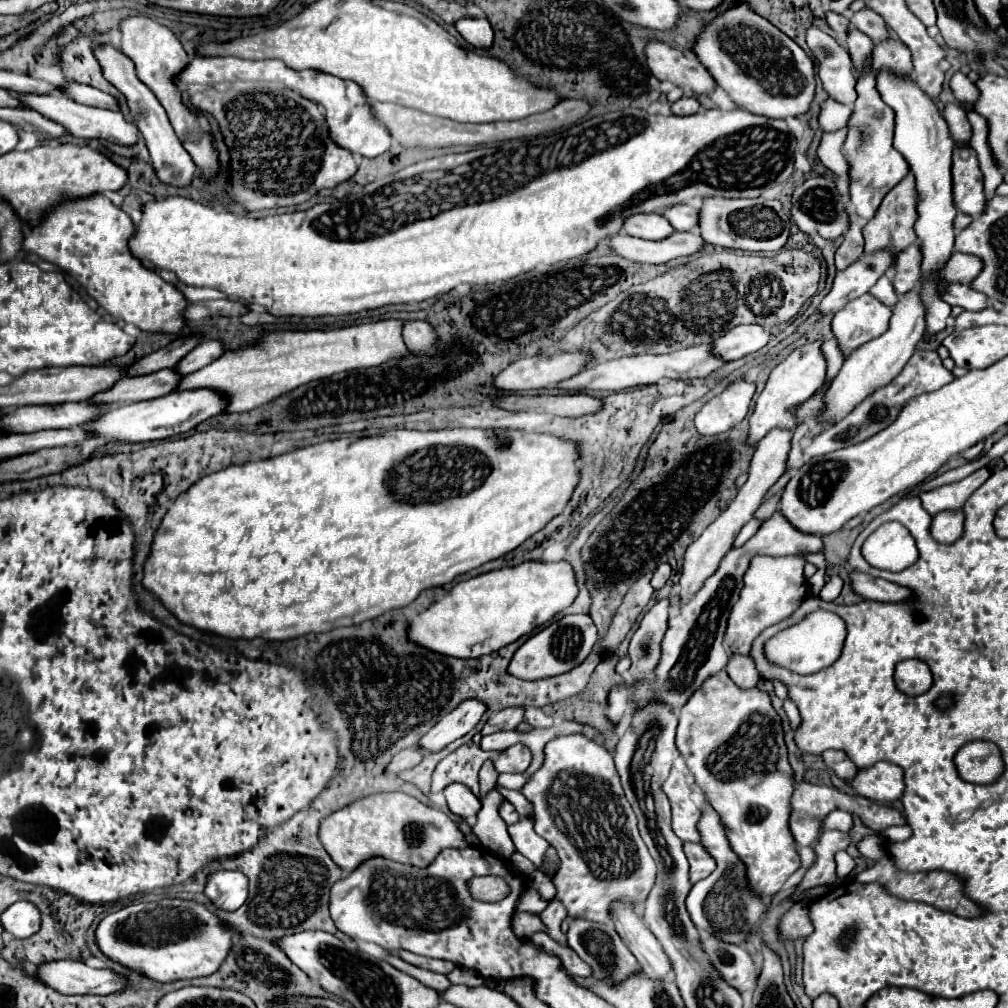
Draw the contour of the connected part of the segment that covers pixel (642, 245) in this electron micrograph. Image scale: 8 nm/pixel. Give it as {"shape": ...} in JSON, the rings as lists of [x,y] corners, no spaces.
{"shape":[[[674,233],[662,241],[644,241],[630,235],[616,235],[610,239],[616,255],[638,263],[668,263],[678,257],[688,257],[706,247],[696,233]]]}

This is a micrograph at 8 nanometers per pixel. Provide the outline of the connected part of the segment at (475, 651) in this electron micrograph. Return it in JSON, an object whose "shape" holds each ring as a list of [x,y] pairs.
{"shape":[[[526,561],[516,567],[502,567],[466,581],[460,581],[452,587],[440,601],[434,601],[428,609],[418,613],[408,629],[408,641],[422,645],[428,651],[436,651],[438,655],[452,655],[458,659],[476,659],[480,655],[494,653],[516,639],[532,633],[546,621],[550,621],[556,613],[564,611],[578,595],[574,571],[570,563],[556,561],[556,563],[540,563],[540,561]]]}

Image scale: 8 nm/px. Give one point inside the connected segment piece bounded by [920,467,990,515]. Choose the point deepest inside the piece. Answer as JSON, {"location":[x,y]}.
{"location":[952,496]}

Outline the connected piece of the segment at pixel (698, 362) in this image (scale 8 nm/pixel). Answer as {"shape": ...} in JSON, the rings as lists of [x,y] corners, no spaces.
{"shape":[[[696,345],[682,351],[674,351],[668,355],[636,355],[636,357],[622,357],[608,363],[600,363],[594,367],[582,369],[578,375],[562,381],[556,385],[558,389],[566,391],[624,391],[638,385],[652,385],[660,379],[698,379],[708,377],[716,369],[720,369],[726,361],[712,353],[712,345]]]}

